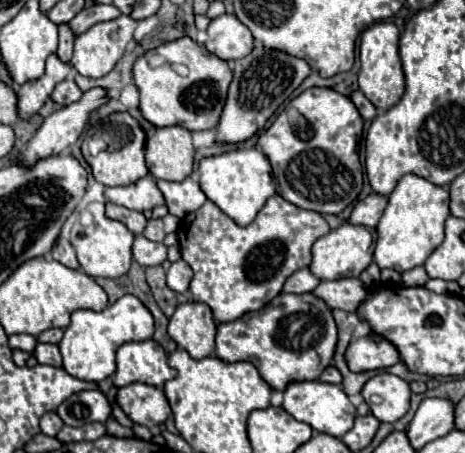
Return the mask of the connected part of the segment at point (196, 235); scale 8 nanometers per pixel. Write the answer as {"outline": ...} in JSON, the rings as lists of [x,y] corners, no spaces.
{"outline":[[[279,194],[271,196],[265,202],[261,212],[249,226],[235,224],[225,212],[221,212],[219,206],[207,200],[199,210],[195,210],[195,222],[193,222],[193,214],[187,214],[177,228],[181,256],[195,272],[189,292],[195,302],[203,302],[211,306],[217,322],[233,322],[241,318],[245,312],[257,312],[257,308],[263,308],[265,304],[269,304],[269,300],[273,300],[273,296],[281,294],[285,280],[295,270],[307,268],[311,264],[311,246],[329,230],[331,230],[329,224],[319,212],[301,210],[295,204],[281,198]]]}

